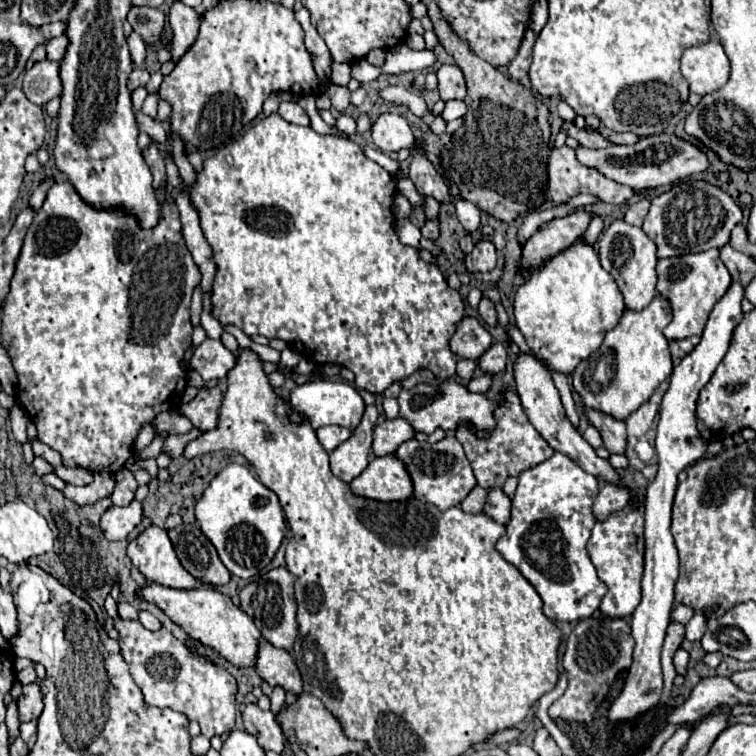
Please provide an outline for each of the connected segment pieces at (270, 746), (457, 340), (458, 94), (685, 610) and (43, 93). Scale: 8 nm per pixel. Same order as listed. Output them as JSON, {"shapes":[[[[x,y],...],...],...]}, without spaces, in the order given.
{"shapes":[[[[248,704],[242,712],[242,720],[244,720],[246,732],[258,738],[258,744],[264,750],[274,750],[278,754],[284,752],[286,738],[272,712],[262,712],[256,704]]],[[[464,316],[458,326],[454,336],[450,338],[450,350],[458,356],[458,358],[470,358],[470,360],[478,360],[488,346],[492,344],[492,336],[488,334],[488,330],[470,316]]],[[[440,66],[436,74],[438,74],[438,92],[444,102],[464,100],[466,84],[464,84],[462,70],[458,66]]],[[[678,604],[678,606],[672,610],[672,620],[676,620],[676,622],[685,625],[690,620],[690,614],[692,614],[692,608],[690,608],[690,606]]],[[[42,60],[36,62],[24,74],[24,94],[30,102],[44,106],[54,96],[60,96],[62,80],[60,80],[60,62]]]]}

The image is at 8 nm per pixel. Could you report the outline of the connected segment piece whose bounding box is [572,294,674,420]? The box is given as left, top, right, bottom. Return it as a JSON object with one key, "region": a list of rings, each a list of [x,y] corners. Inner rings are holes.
{"region":[[[656,294],[654,300],[642,310],[624,310],[618,326],[606,334],[602,346],[574,370],[572,384],[582,396],[586,408],[596,408],[624,420],[648,402],[652,392],[672,374],[672,354],[664,336],[664,328],[670,320],[670,300],[662,294]]]}

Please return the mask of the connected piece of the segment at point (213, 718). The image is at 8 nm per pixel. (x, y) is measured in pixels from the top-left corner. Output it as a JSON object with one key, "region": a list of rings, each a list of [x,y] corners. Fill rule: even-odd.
{"region":[[[118,620],[114,624],[114,628],[118,630],[118,644],[120,644],[120,652],[124,662],[130,668],[132,678],[136,680],[136,686],[142,690],[144,694],[144,702],[148,706],[156,706],[156,708],[172,708],[176,712],[182,712],[190,722],[198,722],[200,730],[206,738],[214,738],[214,736],[226,736],[228,732],[232,732],[234,724],[236,724],[236,680],[232,674],[228,674],[224,668],[212,664],[210,660],[192,654],[180,640],[176,640],[166,628],[160,628],[156,632],[146,630],[138,620]]]}

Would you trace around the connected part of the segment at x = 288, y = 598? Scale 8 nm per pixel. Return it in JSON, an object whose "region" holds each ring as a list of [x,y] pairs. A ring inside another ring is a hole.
{"region":[[[274,568],[258,580],[244,586],[240,592],[240,608],[254,618],[262,636],[276,648],[292,650],[296,638],[296,600],[294,600],[294,576],[284,568]]]}

